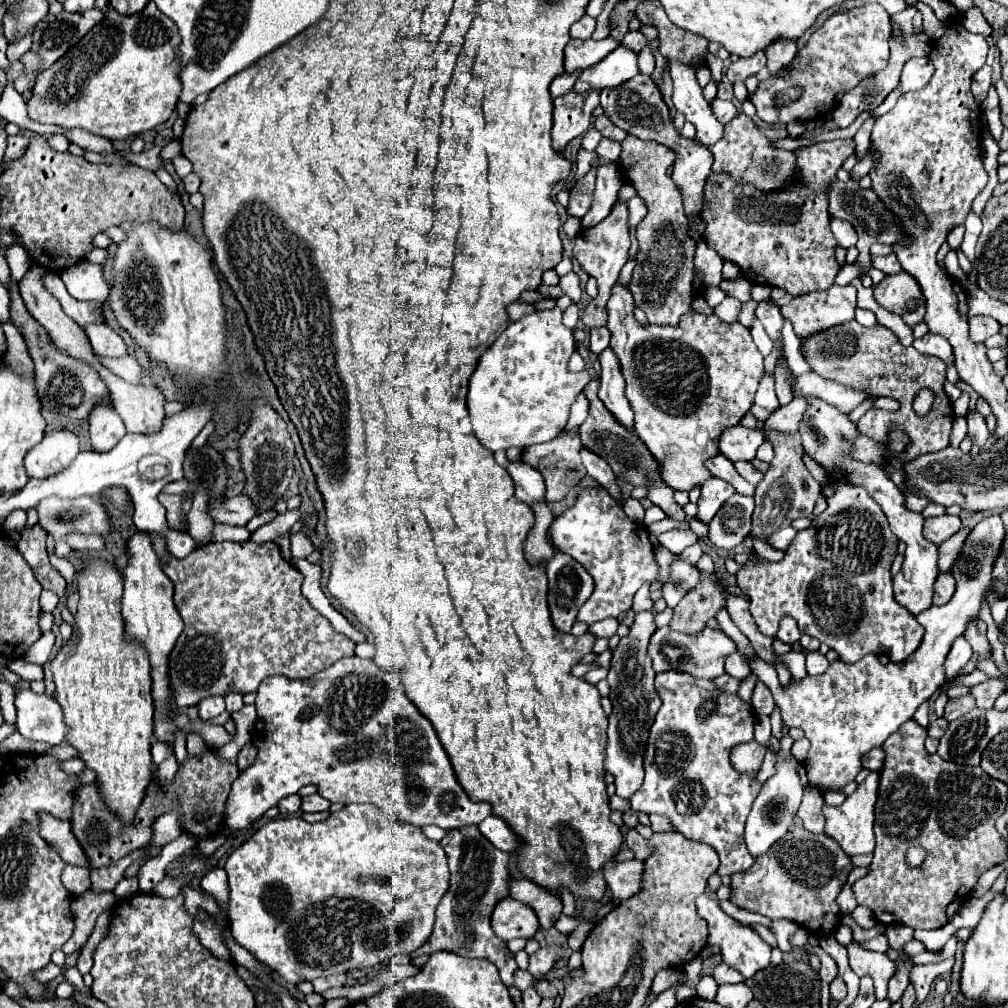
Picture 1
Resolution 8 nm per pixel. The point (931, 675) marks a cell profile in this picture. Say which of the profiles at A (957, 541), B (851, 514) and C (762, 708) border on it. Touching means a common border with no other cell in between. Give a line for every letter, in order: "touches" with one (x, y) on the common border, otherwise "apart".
A: touches (961, 550)
B: touches (918, 645)
C: touches (769, 689)

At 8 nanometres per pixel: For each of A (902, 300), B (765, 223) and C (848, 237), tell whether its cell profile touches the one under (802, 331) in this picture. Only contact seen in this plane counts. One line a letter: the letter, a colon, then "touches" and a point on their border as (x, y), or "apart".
A: apart
B: touches (815, 291)
C: apart

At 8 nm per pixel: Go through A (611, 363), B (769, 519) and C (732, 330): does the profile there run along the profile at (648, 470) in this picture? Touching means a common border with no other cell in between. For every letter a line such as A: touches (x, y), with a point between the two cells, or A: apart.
A: touches (608, 409)
B: apart
C: touches (655, 460)

